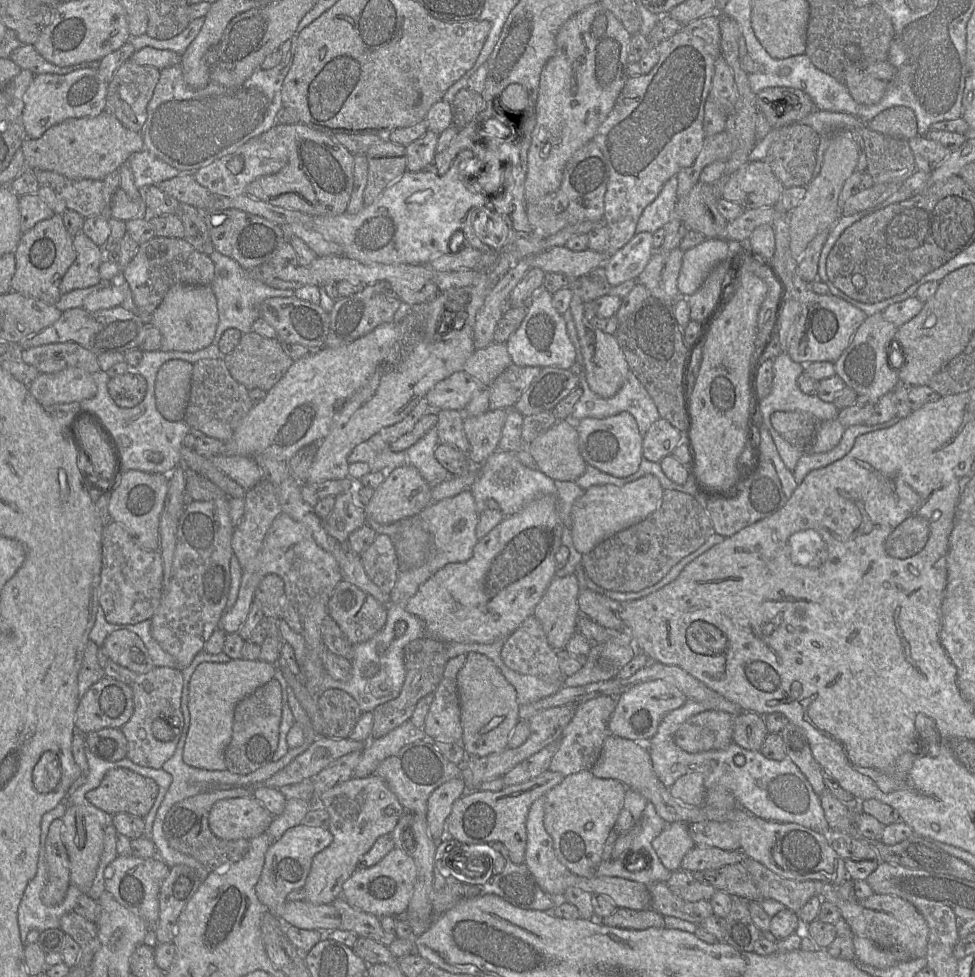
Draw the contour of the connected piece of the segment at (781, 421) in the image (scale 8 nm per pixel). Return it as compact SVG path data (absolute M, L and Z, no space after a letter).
M776 411L771 415L773 428L793 447L802 453L811 453L810 447L820 421L805 412Z

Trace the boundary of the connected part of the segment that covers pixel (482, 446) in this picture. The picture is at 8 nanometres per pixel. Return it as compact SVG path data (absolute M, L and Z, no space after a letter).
M489 409L477 416L464 414L463 427L470 444L467 456L474 465L481 464L498 450L507 413L506 409Z

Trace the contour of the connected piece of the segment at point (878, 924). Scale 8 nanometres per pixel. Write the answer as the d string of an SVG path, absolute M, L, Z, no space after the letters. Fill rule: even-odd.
M823 881L820 883L824 884L820 887L818 896L839 909L841 917L850 926L853 936L867 938L878 947L890 952L905 952L910 960L926 956L929 927L911 903L895 895L875 893L864 900L848 901L839 894L838 887Z

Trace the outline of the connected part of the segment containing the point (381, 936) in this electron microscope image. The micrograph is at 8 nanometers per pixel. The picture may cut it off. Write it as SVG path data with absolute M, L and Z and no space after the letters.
M343 896L337 897L332 905L340 914L341 929L349 930L358 937L371 938L387 947L396 938L385 933L379 917L352 907Z

